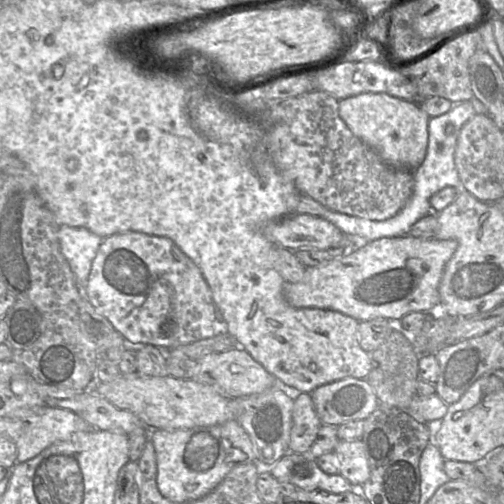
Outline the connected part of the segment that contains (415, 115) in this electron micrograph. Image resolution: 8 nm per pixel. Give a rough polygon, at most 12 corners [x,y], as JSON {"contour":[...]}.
{"contour":[[339,100],[352,133],[388,165],[425,159],[430,117],[415,101]]}

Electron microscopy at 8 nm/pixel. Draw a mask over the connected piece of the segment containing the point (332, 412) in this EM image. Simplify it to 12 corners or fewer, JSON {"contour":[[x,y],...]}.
{"contour":[[353,377],[310,395],[324,425],[365,420],[379,405]]}

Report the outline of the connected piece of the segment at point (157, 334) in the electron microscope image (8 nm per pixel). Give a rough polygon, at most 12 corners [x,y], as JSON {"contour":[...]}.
{"contour":[[166,237],[105,238],[84,295],[133,347],[227,332]]}

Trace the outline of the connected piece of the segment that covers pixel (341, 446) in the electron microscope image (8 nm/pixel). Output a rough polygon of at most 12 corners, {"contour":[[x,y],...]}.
{"contour":[[361,439],[334,448],[339,473],[362,486],[370,467]]}

